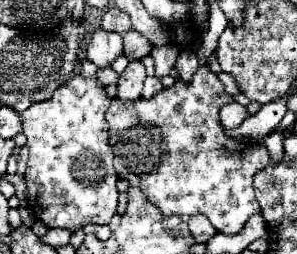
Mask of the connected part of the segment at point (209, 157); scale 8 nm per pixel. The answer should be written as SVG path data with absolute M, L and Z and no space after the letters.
M199 52L199 70L193 74L189 84L177 80L171 88L163 88L153 98L139 98L133 102L123 102L119 98L111 100L105 114L109 122L109 144L115 150L115 170L119 178L127 180L129 186L139 188L151 204L155 204L163 216L195 216L203 214L225 236L235 236L243 230L249 216L259 212L259 204L253 194L253 176L269 164L269 154L263 142L233 140L227 136L219 122L219 108L225 102L233 102L217 78L217 74L205 68L205 58L209 52Z

